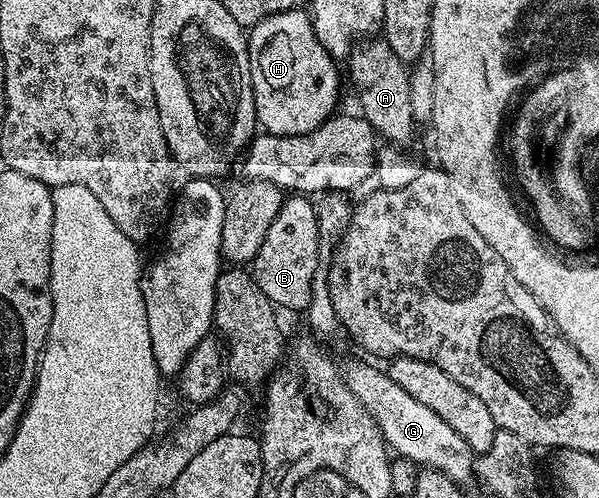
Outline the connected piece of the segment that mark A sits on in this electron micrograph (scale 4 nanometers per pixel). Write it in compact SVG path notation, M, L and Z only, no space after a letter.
M384 39L373 40L366 40L352 54L349 61L353 83L357 87L357 97L361 100L359 113L369 121L378 138L386 137L390 146L405 147L413 137L413 129L415 130L415 122L411 115L409 73L406 64L395 55L395 51L391 51Z

